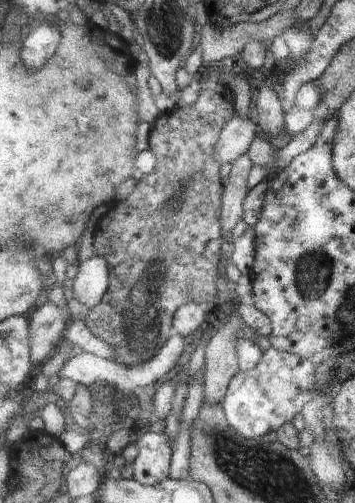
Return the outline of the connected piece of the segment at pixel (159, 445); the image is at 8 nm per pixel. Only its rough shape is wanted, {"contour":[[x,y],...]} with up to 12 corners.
{"contour":[[148,431],[132,476],[145,485],[171,479],[174,445]]}

